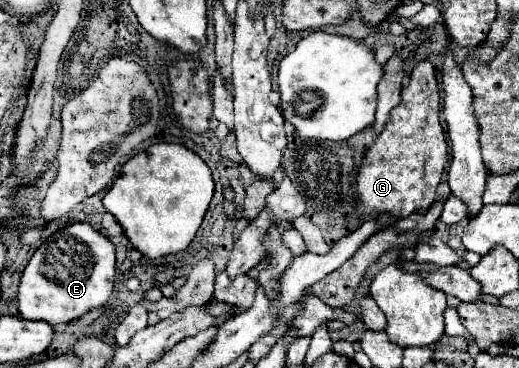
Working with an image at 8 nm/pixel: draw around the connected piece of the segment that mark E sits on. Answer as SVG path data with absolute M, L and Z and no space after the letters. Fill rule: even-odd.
M73 223L69 225L69 237L51 237L33 253L29 259L21 283L19 283L19 313L23 319L31 321L47 321L49 325L71 323L85 315L95 307L103 307L113 293L113 277L115 277L115 245L95 231L89 223Z

